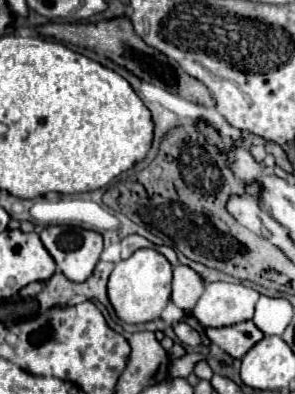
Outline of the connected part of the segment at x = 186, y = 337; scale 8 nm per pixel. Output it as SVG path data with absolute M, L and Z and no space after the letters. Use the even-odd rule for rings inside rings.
M180 322L174 326L174 332L178 336L178 340L186 346L192 346L192 348L200 348L202 346L202 340L200 340L200 334L186 322Z

